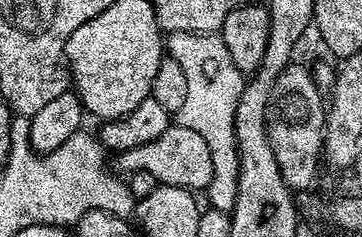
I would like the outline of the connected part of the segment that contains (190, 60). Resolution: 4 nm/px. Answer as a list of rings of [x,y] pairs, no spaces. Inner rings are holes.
[[[175,31],[167,39],[168,58],[179,61],[183,65],[183,74],[187,77],[187,101],[183,109],[175,112],[175,119],[180,126],[195,129],[203,141],[207,141],[207,149],[211,149],[211,163],[213,165],[213,180],[207,188],[209,195],[208,206],[215,211],[225,211],[225,190],[236,188],[241,181],[241,157],[237,146],[237,132],[233,129],[233,122],[237,120],[237,106],[241,100],[241,90],[245,88],[246,80],[239,69],[235,69],[235,61],[231,61],[231,53],[227,53],[227,45],[223,45],[220,34],[202,33],[192,35],[190,31]]]

